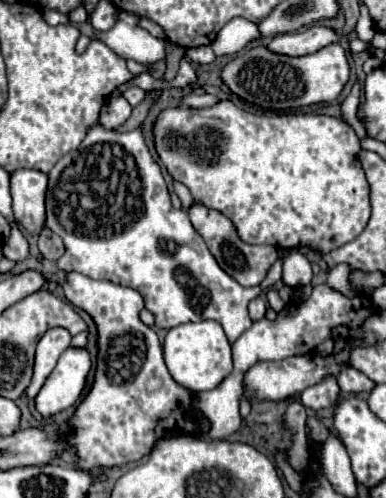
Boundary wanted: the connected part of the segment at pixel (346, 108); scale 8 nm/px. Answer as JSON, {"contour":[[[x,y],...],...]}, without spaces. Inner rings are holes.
{"contour":[[[354,83],[352,93],[340,103],[340,113],[342,113],[342,121],[346,121],[356,131],[358,137],[366,137],[366,129],[356,113],[358,105],[360,105],[360,83]]]}

